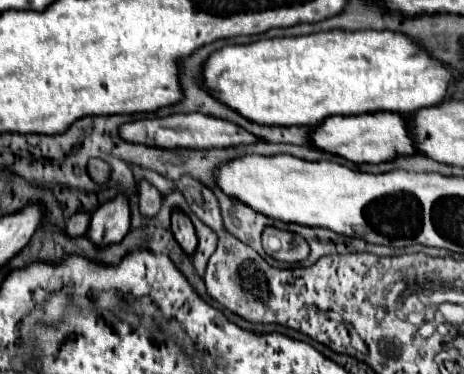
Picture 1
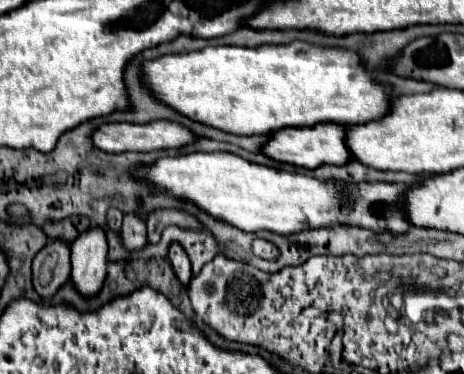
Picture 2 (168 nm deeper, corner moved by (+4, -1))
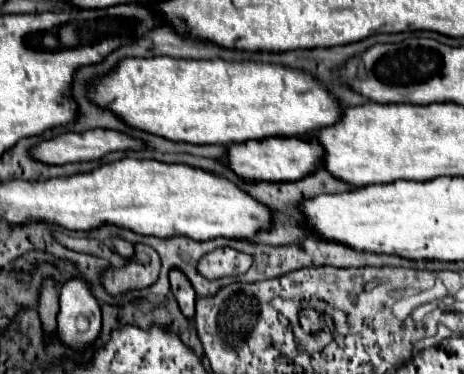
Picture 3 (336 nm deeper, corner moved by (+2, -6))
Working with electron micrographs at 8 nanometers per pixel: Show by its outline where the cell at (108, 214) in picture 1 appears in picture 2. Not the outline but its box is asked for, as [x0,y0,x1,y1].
[71,227,107,295]

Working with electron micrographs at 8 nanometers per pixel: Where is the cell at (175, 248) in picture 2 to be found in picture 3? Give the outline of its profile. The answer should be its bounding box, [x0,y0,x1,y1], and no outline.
[169,270,197,320]

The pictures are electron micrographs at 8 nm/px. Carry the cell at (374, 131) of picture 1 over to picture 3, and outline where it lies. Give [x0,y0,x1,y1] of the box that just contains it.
[227,138,323,182]

